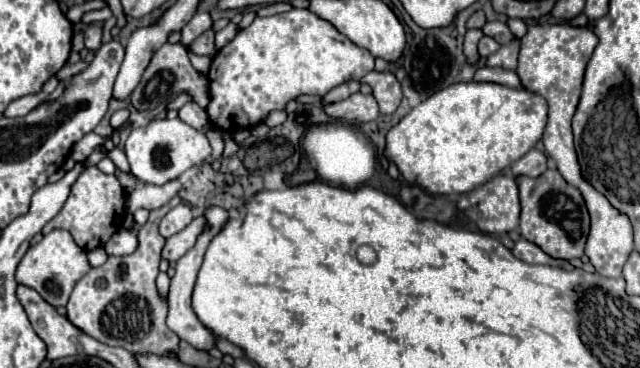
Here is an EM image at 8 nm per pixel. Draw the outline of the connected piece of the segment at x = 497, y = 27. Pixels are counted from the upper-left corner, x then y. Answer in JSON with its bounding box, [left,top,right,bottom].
[481,21,513,45]

